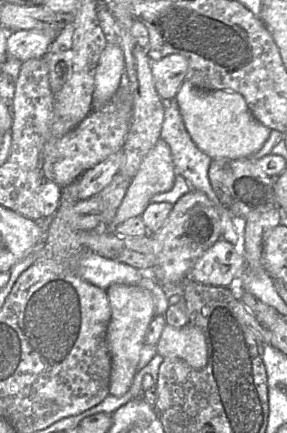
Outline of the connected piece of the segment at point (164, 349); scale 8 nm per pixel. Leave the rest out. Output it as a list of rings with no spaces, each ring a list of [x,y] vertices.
[[[166,324],[158,343],[157,353],[162,357],[177,357],[194,369],[202,369],[208,360],[208,348],[203,331],[195,325],[176,328]]]

